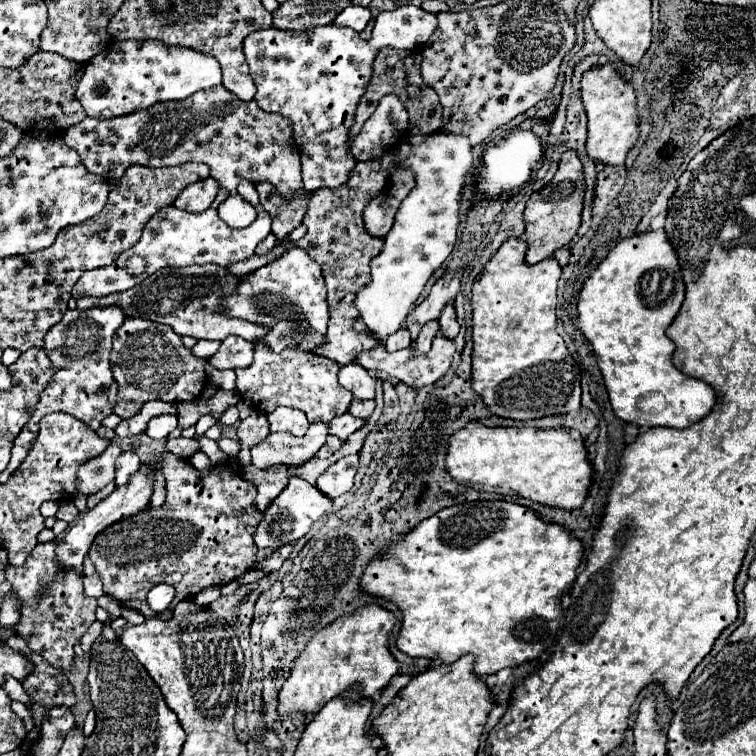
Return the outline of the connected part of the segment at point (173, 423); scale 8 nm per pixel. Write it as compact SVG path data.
M162 414L162 416L156 416L148 422L148 428L146 428L146 434L150 438L166 438L174 428L178 426L178 418L174 414Z

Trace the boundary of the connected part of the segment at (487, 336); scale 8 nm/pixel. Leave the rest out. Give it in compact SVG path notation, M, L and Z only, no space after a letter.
M508 238L472 286L472 388L484 398L492 414L512 420L566 414L580 408L580 368L570 356L562 336L556 332L556 290L562 276L562 266L556 258L546 258L530 266L524 256L526 242L522 238Z

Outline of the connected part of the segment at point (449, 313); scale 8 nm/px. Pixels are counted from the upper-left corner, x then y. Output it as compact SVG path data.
M448 304L448 306L444 308L442 316L438 318L438 324L440 324L440 332L442 332L442 336L446 336L446 338L450 338L450 340L456 338L460 326L458 326L456 312L454 312L454 306L452 306L452 304Z

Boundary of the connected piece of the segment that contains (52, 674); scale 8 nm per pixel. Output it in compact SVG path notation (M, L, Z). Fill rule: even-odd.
M22 638L18 640L18 644L22 646L20 652L26 658L30 658L34 664L34 670L22 680L26 694L30 694L32 698L32 704L28 704L28 710L34 720L34 728L28 732L22 744L22 750L28 750L40 740L40 728L42 728L42 722L48 720L48 712L56 706L72 708L76 704L76 696L74 696L72 684L68 682L62 670L50 666L42 656L30 652Z

